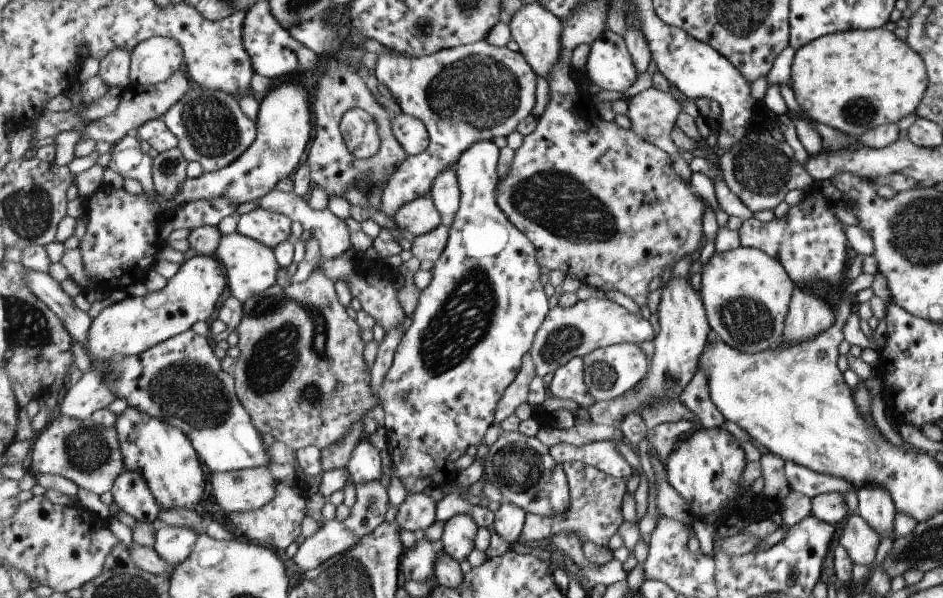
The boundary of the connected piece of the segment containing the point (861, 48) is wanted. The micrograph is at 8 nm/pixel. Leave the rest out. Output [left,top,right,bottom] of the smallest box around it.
[790,26,927,140]

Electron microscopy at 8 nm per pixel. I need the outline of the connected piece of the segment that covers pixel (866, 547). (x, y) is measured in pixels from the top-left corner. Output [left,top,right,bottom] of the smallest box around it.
[835,514,879,566]

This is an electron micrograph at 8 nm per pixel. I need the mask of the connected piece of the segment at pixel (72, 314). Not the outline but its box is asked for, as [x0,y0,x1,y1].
[25,270,93,349]

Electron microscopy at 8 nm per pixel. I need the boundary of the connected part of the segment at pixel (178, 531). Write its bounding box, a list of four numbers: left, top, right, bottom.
[154,526,199,566]

